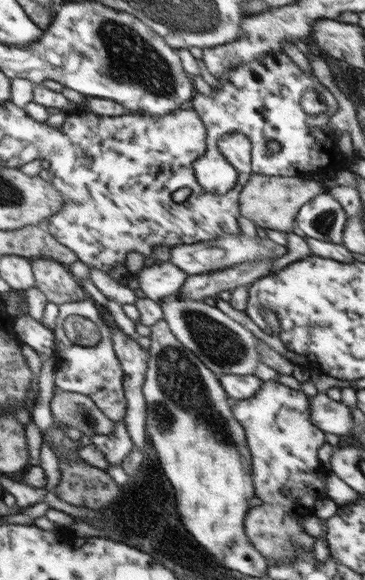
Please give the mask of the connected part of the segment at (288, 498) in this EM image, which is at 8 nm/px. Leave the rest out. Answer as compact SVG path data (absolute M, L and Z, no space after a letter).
M278 380L263 381L261 388L248 399L235 400L231 410L245 431L246 443L252 458L256 497L264 503L258 509L250 509L246 515L246 535L254 547L267 559L268 564L293 564L299 556L298 549L312 550L315 538L302 528L298 519L314 515L314 502L328 498L325 490L326 469L318 462L318 449L324 445L324 432L310 419L309 396L302 391L284 386Z

